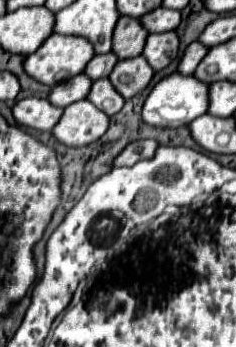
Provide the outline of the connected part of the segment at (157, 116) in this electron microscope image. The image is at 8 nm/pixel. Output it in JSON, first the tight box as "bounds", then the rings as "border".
{"bounds":[141,73,209,129],"border":[[[179,73],[167,75],[159,83],[155,83],[151,93],[147,95],[143,111],[141,111],[141,119],[151,127],[161,127],[161,129],[183,127],[207,111],[207,89],[209,85],[201,83],[193,75],[189,77],[179,75]]]}

